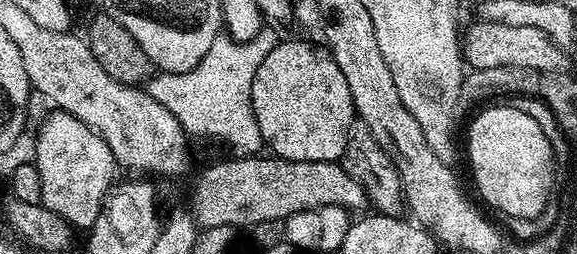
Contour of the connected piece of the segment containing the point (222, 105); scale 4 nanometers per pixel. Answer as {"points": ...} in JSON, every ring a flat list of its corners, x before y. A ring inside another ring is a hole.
{"points":[[210,51,195,69,187,73,172,75,170,71,162,71,154,74,147,83,149,95,166,107,180,121,183,130,193,137,208,137,213,131,213,121,227,119,237,109,243,109,243,113,253,112,251,85,261,64,261,55,255,53,242,59,221,59,219,51]]}

